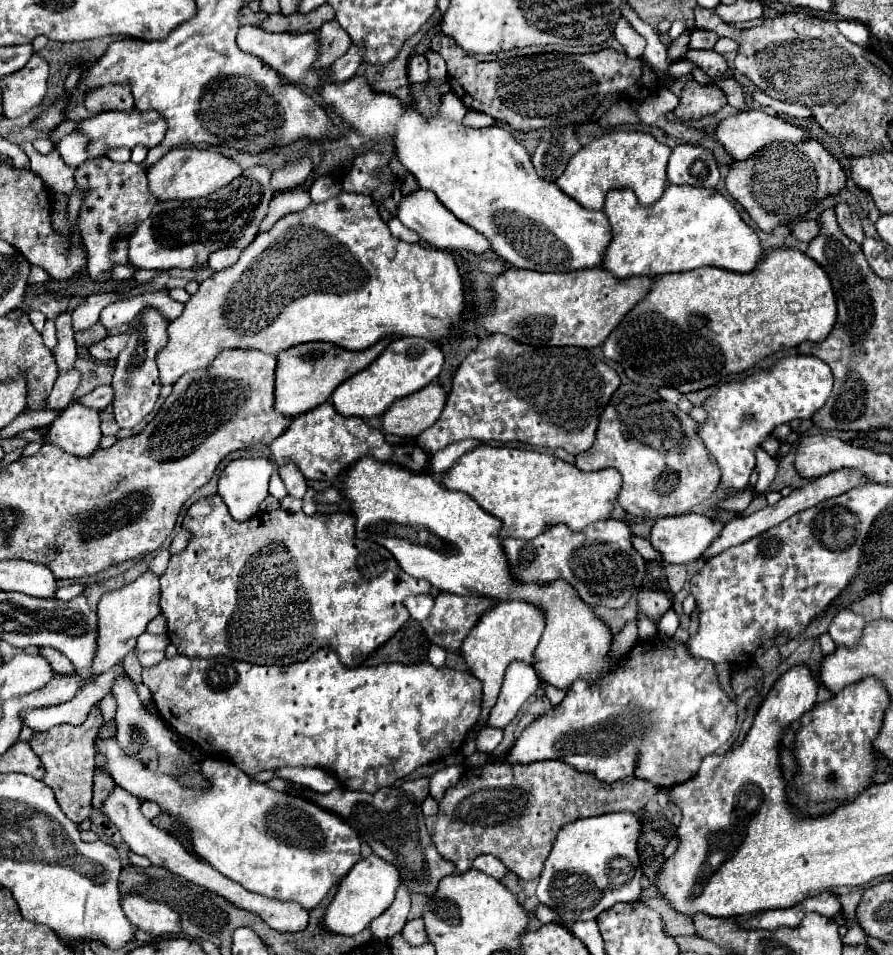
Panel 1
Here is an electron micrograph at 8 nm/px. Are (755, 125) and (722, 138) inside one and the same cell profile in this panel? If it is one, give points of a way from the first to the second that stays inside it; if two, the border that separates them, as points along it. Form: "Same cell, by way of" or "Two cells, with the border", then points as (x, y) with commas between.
Same cell, by way of (739, 135)

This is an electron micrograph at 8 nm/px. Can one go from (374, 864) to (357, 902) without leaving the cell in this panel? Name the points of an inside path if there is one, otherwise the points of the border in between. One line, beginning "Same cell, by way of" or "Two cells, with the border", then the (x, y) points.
Same cell, by way of (371, 884)

